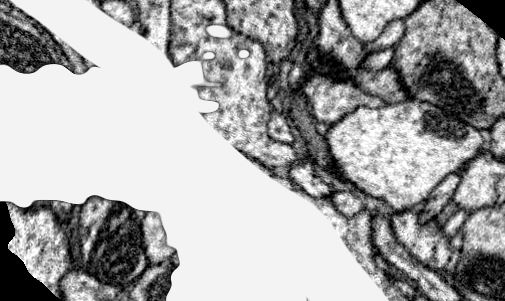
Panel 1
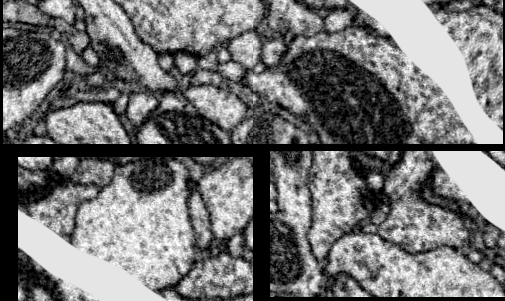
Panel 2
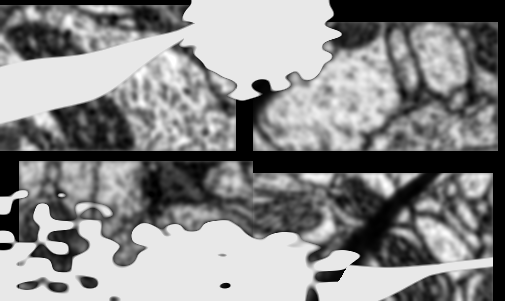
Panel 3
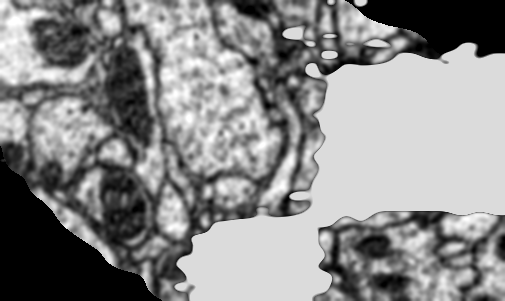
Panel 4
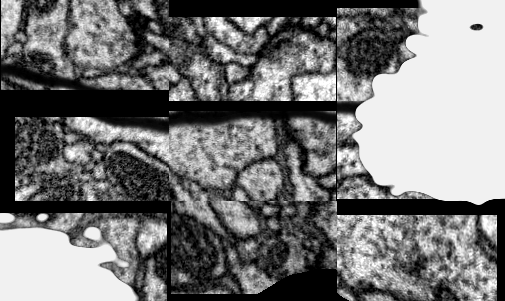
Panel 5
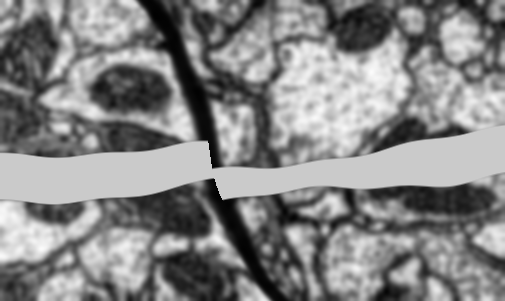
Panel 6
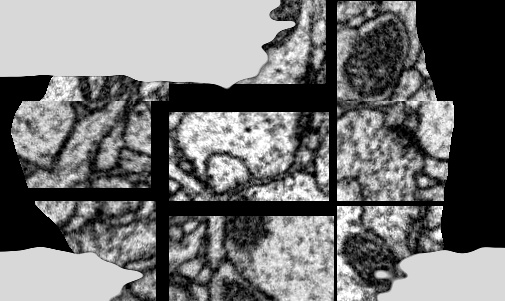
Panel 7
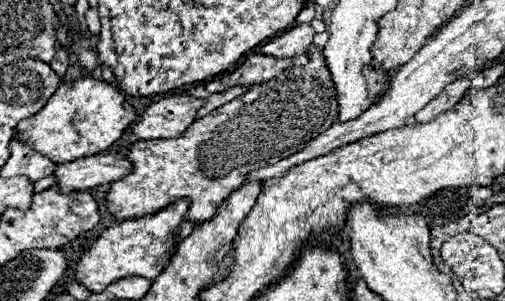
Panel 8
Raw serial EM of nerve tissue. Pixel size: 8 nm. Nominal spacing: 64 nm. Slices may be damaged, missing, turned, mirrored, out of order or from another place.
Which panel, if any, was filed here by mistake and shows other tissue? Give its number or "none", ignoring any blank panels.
8

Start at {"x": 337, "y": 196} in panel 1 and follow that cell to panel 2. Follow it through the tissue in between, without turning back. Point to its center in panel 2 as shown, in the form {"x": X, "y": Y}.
{"x": 338, "y": 19}

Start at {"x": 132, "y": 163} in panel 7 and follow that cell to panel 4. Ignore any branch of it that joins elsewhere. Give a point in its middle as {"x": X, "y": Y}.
{"x": 154, "y": 248}

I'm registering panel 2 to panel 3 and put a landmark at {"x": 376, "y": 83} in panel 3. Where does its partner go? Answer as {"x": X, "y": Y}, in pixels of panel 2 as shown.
{"x": 175, "y": 225}

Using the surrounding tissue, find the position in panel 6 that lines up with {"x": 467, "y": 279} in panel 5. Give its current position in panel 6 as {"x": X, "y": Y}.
{"x": 461, "y": 273}

